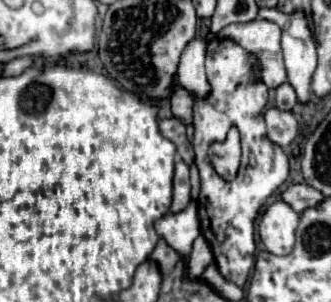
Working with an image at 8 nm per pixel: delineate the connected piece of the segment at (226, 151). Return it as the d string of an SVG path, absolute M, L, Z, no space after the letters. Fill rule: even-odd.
M231 127L227 133L227 139L223 143L213 143L209 149L211 163L215 171L223 179L233 179L237 169L239 169L239 159L241 159L241 145L239 145L239 131L237 127Z

